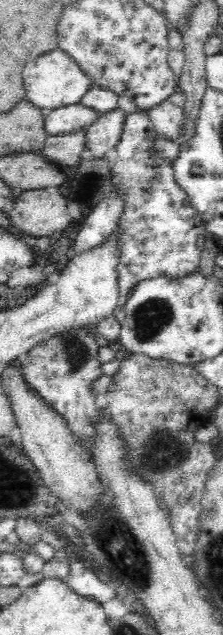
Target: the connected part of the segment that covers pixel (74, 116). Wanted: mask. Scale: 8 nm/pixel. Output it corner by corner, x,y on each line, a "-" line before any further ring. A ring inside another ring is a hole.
80,102
62,106
45,113
43,124
48,136
69,134
81,127
87,128
99,113

